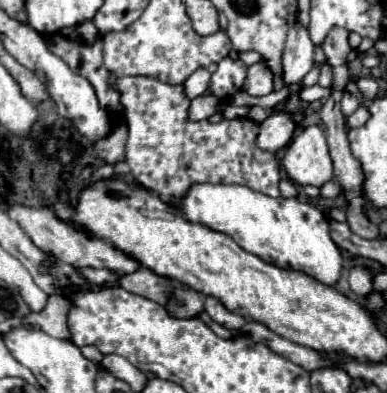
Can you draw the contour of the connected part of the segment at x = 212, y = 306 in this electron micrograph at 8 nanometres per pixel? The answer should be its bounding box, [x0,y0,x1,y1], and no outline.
[205,297,245,329]

